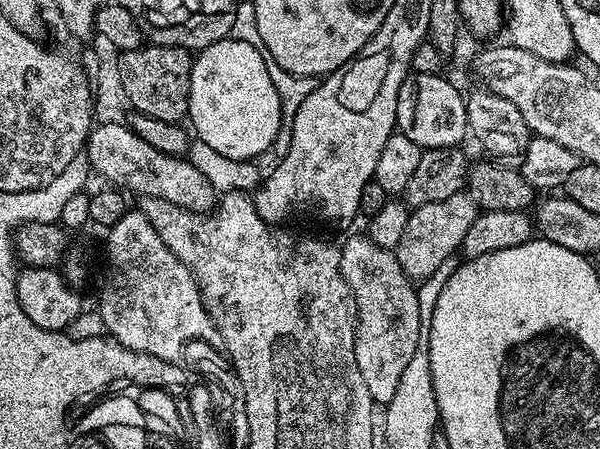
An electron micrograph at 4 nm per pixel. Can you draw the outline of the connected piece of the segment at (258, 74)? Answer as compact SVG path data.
M233 36L198 50L191 62L187 108L187 117L195 124L194 136L229 159L242 162L259 159L283 129L283 100L279 97L279 88L273 83L271 71L272 66L259 45L239 41Z

